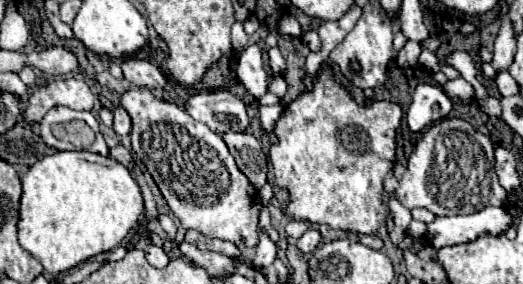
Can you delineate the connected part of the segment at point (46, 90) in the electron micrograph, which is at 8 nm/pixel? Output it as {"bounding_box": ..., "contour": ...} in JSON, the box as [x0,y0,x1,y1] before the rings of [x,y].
{"bounding_box":[26,78,94,122],"contour":[[[66,78],[50,80],[46,86],[38,86],[26,104],[26,122],[40,122],[52,106],[68,106],[72,110],[92,110],[94,94],[84,80]]]}

